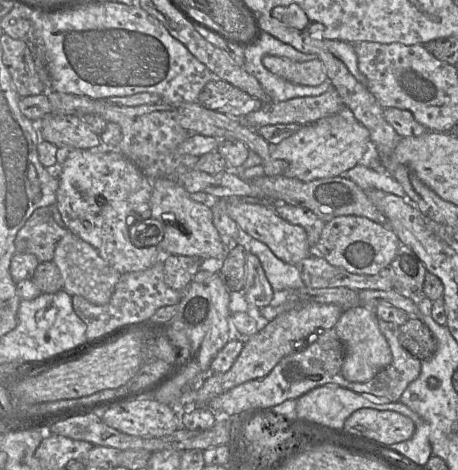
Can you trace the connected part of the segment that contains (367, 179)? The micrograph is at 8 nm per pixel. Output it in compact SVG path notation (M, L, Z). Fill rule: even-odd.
M359 163L340 176L349 178L363 190L377 189L409 200L402 186L387 172L379 172Z

